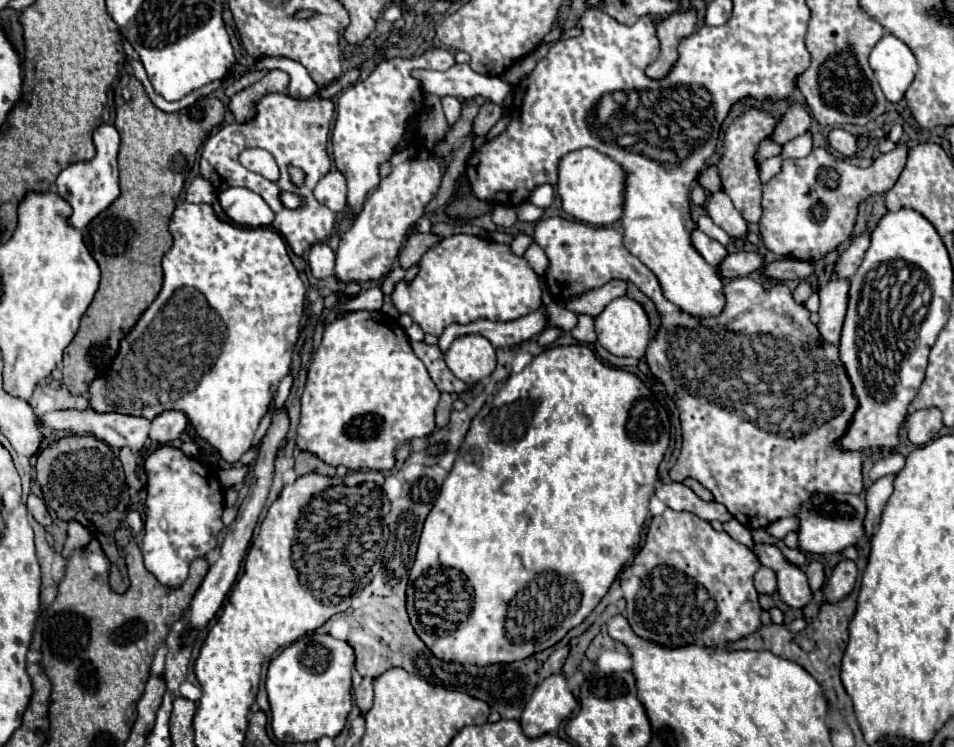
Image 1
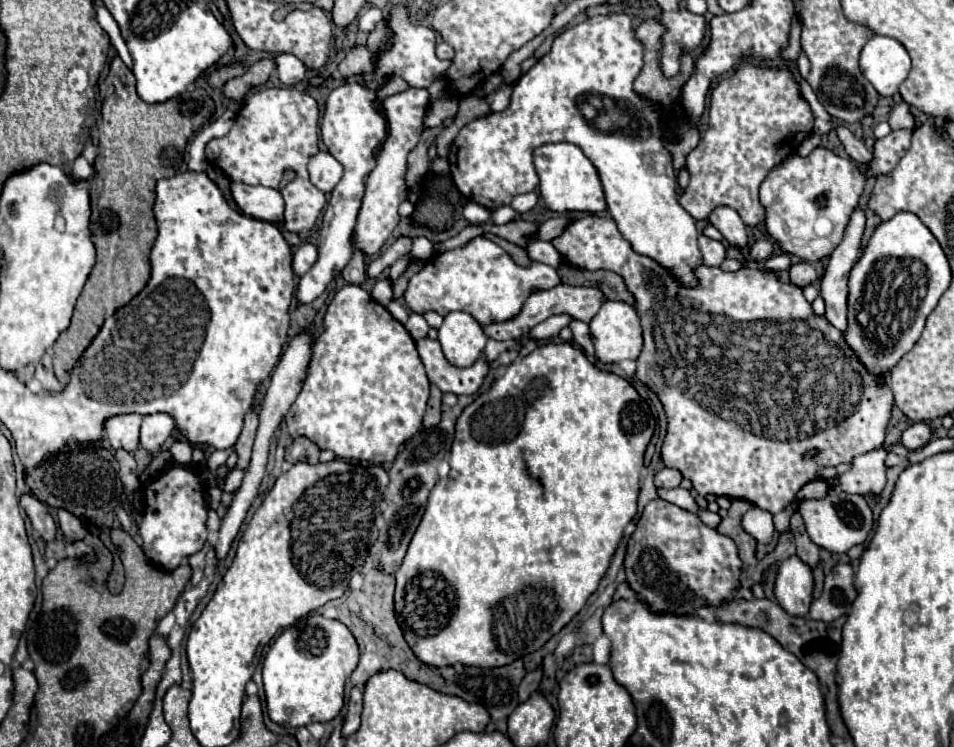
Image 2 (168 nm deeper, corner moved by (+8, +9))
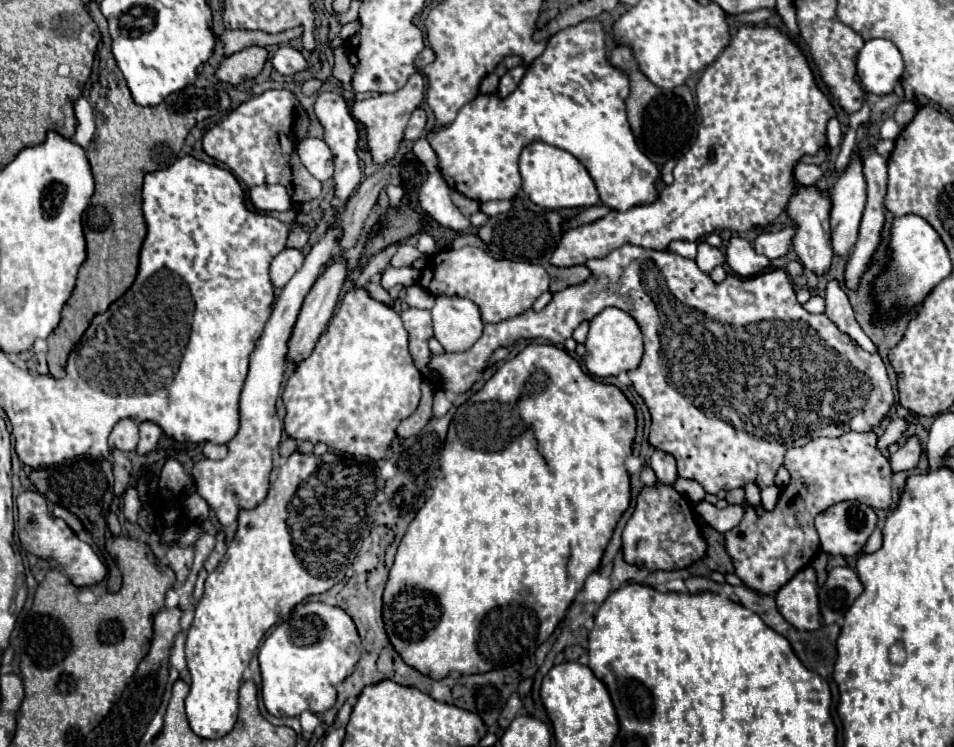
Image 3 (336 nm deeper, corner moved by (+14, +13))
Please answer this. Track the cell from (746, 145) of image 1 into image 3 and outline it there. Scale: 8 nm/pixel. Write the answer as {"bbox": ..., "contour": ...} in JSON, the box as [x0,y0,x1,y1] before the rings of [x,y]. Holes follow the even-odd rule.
{"bbox":[550,26,836,266],"contour":[[[742,26],[738,30],[738,34],[730,40],[730,44],[724,48],[724,52],[716,58],[716,62],[712,66],[708,66],[704,70],[704,74],[700,76],[698,84],[696,84],[696,102],[698,102],[698,108],[700,108],[700,114],[702,114],[702,122],[700,122],[700,128],[698,128],[698,136],[696,136],[696,142],[692,144],[692,148],[678,160],[676,168],[674,168],[674,182],[670,186],[666,186],[664,190],[660,190],[658,198],[650,204],[640,204],[640,206],[634,206],[626,212],[618,212],[618,210],[610,210],[604,218],[596,220],[596,222],[590,222],[590,224],[582,224],[578,228],[570,228],[566,234],[564,234],[564,240],[560,240],[556,252],[552,254],[552,260],[550,264],[554,266],[576,266],[576,264],[586,264],[586,260],[590,258],[604,258],[608,256],[612,250],[624,246],[624,244],[634,244],[634,246],[640,246],[640,248],[650,248],[650,250],[668,250],[668,244],[674,242],[674,240],[686,240],[686,242],[698,242],[700,238],[704,238],[706,234],[712,234],[712,232],[720,232],[720,230],[730,230],[730,232],[746,232],[750,228],[764,228],[768,224],[772,224],[788,206],[788,200],[790,196],[794,194],[794,166],[800,162],[802,156],[814,156],[820,148],[826,148],[826,124],[830,118],[836,116],[836,110],[834,110],[834,104],[832,100],[818,88],[816,84],[816,78],[814,78],[814,72],[810,68],[810,62],[808,62],[808,56],[804,54],[804,50],[796,44],[796,40],[792,40],[790,36],[786,36],[780,28],[776,26]]]}

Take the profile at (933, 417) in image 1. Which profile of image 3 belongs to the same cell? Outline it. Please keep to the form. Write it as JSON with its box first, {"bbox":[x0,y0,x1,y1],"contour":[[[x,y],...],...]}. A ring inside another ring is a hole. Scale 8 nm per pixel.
{"bbox":[890,436,920,472],"contour":[[[916,436],[908,438],[908,442],[894,454],[890,454],[890,464],[892,464],[892,472],[906,472],[916,468],[920,460],[920,442]]]}

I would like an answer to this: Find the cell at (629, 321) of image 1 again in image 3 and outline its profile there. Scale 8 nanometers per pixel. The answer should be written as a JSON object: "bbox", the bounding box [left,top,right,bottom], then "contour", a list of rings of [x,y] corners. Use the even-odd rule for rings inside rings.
{"bbox":[584,308,644,378],"contour":[[[606,308],[594,320],[590,322],[590,332],[586,340],[586,354],[584,354],[584,366],[588,372],[596,378],[608,378],[608,376],[618,376],[620,372],[630,372],[634,370],[644,354],[644,344],[642,344],[642,332],[632,316],[618,308]]]}

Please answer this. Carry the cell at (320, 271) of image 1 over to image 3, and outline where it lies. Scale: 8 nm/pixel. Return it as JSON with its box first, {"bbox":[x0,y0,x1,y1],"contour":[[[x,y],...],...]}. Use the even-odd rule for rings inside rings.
{"bbox":[270,248,304,288],"contour":[[[286,248],[282,250],[274,260],[272,260],[272,266],[270,266],[270,280],[272,280],[272,286],[274,288],[284,288],[288,284],[288,280],[300,270],[304,262],[304,256],[300,250],[294,250],[294,248]]]}

